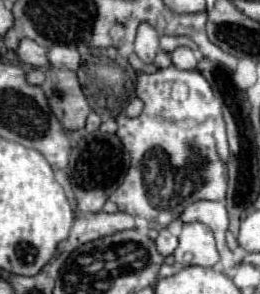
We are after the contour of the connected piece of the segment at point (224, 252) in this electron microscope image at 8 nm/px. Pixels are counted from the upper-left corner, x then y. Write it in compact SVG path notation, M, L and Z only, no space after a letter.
M195 202L189 208L183 210L179 216L181 222L201 222L207 224L217 240L217 250L221 254L221 266L235 266L233 254L225 244L225 232L229 228L229 218L227 218L227 208L223 202Z

